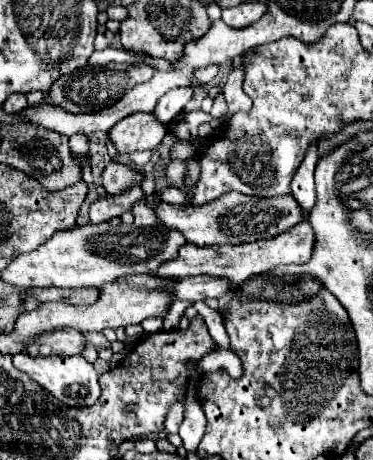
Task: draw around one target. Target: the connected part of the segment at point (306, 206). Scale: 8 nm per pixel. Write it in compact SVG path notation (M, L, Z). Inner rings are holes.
M310 144L300 168L296 170L296 174L292 178L292 194L300 202L304 214L310 212L310 208L314 206L314 200L316 200L316 190L314 190L316 162L318 162L318 144Z

